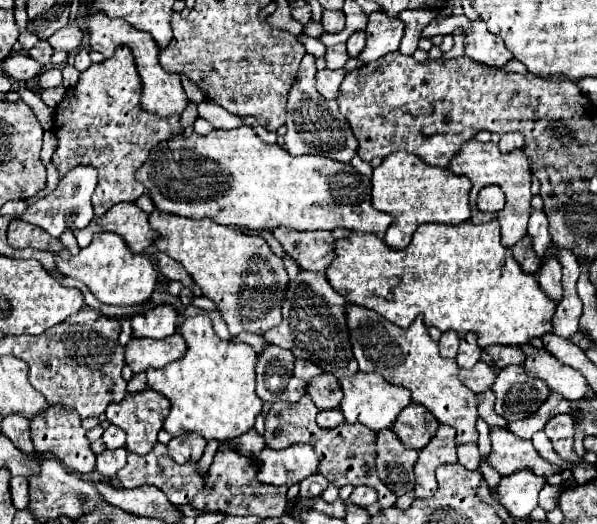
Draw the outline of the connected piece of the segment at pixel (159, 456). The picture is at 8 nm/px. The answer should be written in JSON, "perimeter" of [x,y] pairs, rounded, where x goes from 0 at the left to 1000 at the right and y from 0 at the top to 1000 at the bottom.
{"perimeter":[[[263,844],[260,855],[250,866],[243,866],[243,870],[226,866],[226,863],[216,863],[213,866],[213,885],[196,901],[196,912],[203,916],[206,931],[229,931],[229,927],[243,927],[243,924],[263,927],[266,935],[276,939],[276,947],[283,950],[283,958],[293,962],[293,966],[317,962],[323,954],[323,947],[330,939],[337,939],[337,931],[343,931],[343,905],[333,901],[330,882],[300,889],[296,882],[290,882],[283,874],[280,851],[270,847],[270,844]]]}

